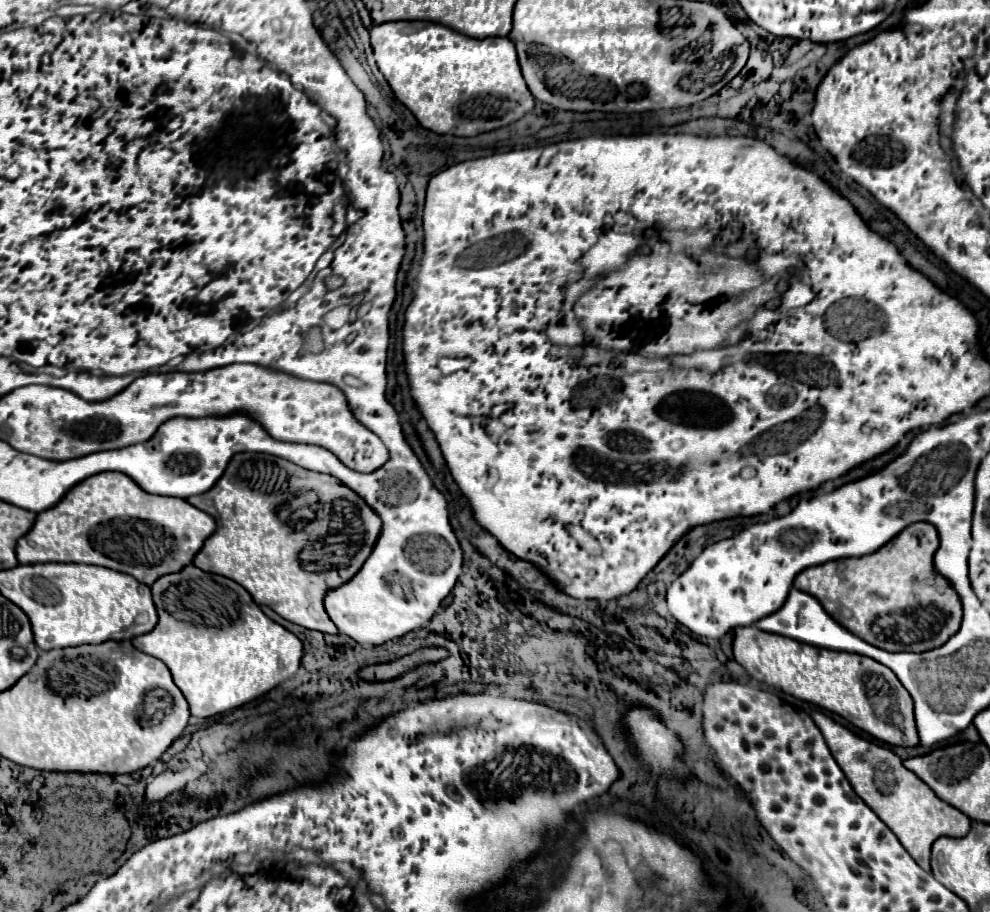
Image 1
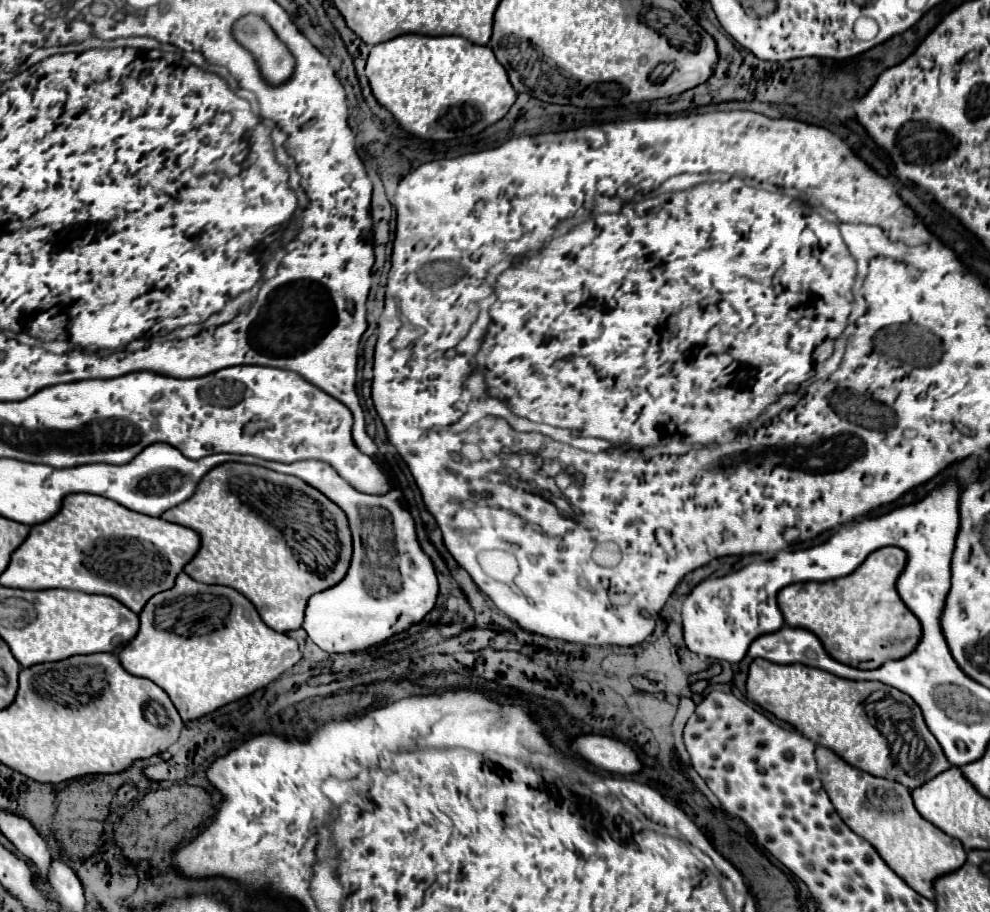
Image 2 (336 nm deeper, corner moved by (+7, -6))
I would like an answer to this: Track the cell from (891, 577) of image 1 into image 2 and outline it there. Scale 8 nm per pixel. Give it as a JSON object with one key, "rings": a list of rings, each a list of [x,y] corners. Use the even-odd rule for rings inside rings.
{"rings":[[[883,547],[873,551],[851,575],[817,583],[793,583],[779,591],[777,603],[785,617],[785,625],[789,627],[803,627],[817,635],[817,639],[823,643],[825,651],[831,659],[845,663],[849,667],[857,669],[877,669],[889,659],[903,659],[907,657],[921,639],[921,623],[919,619],[905,607],[905,603],[899,599],[895,581],[901,575],[905,567],[905,553],[899,547]]]}

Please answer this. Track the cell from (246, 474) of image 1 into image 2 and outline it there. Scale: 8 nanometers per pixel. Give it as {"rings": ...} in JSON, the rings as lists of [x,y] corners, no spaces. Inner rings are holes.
{"rings":[[[229,463],[211,469],[201,479],[191,499],[183,501],[181,505],[161,515],[165,521],[175,521],[177,525],[185,525],[197,531],[201,537],[201,549],[185,565],[183,571],[195,581],[201,581],[207,585],[227,585],[227,587],[237,589],[257,607],[261,619],[275,631],[287,633],[287,631],[299,629],[303,625],[303,611],[305,611],[307,599],[313,593],[319,593],[337,585],[349,569],[353,549],[351,549],[351,533],[349,533],[347,517],[333,501],[329,501],[321,491],[313,489],[305,481],[291,475],[273,475],[275,483],[285,483],[289,489],[303,491],[305,495],[321,503],[333,515],[333,521],[339,533],[339,559],[333,563],[329,573],[323,573],[323,575],[309,573],[293,557],[291,549],[285,543],[285,537],[275,527],[259,519],[237,495],[231,493],[229,477],[233,475],[239,475],[239,473]]]}

